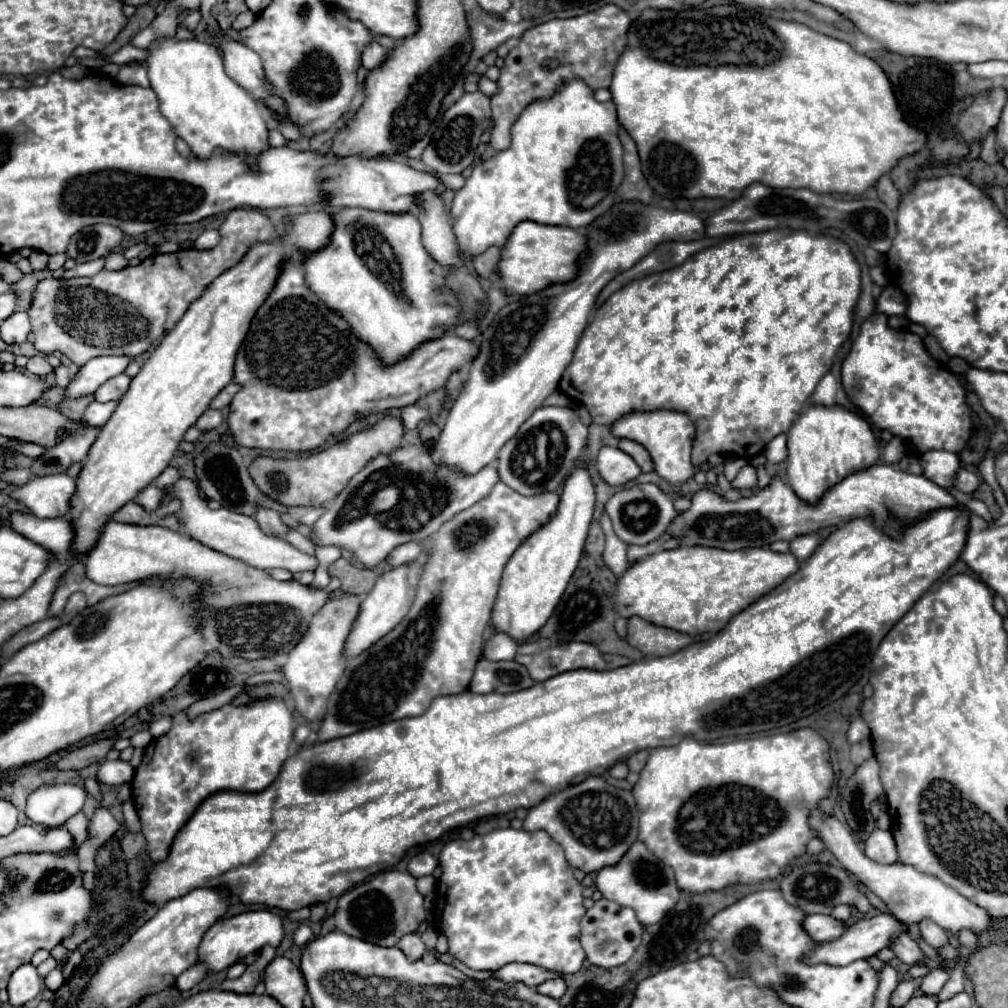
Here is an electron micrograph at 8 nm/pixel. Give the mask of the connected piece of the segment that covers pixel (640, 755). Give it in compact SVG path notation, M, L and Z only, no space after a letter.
M640 750L640 752L632 754L632 756L626 760L626 764L628 764L628 768L630 768L632 772L640 772L642 766L644 766L644 762L646 762L646 758L648 758L648 750Z

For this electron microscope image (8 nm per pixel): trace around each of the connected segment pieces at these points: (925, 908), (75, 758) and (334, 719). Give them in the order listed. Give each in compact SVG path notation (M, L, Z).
M820 806L812 808L808 814L808 824L816 832L816 836L824 842L826 850L830 850L836 860L856 878L860 880L868 890L872 890L876 896L880 896L892 916L896 916L900 922L906 924L918 924L922 918L930 918L944 930L960 932L964 928L972 932L980 932L988 926L992 926L992 918L986 914L986 910L980 910L976 904L968 902L964 896L960 896L956 890L940 882L936 876L928 876L918 872L914 866L894 862L894 864L878 864L862 852L862 848L852 840L852 832L834 816L824 814Z
M100 740L100 742L88 744L84 748L78 748L74 752L66 752L54 764L54 768L58 768L58 770L82 770L94 762L104 760L108 750L112 748L112 744L114 744L114 740Z
M498 482L492 488L492 494L488 494L488 498L476 502L468 510L462 510L460 514L444 522L444 526L432 536L430 558L424 564L424 574L420 578L416 600L410 612L396 628L392 628L386 636L374 642L368 650L348 660L348 666L336 690L332 692L332 698L328 700L328 714L316 734L316 740L324 742L324 738L342 738L344 734L354 734L392 720L420 716L428 710L430 702L436 696L460 694L468 690L476 662L480 660L484 628L492 614L502 570L514 550L520 546L520 542L528 538L528 534L538 530L544 522L548 522L556 506L556 492L522 496L504 482Z

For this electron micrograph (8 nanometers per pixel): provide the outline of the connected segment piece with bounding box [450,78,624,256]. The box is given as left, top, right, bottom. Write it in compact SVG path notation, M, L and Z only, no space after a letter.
M578 78L564 80L550 98L530 102L512 124L510 146L476 164L466 178L466 184L454 196L454 210L450 208L450 214L460 250L470 256L480 254L480 250L486 250L488 246L504 246L512 228L522 220L582 228L588 226L592 218L604 214L604 210L612 206L614 194L624 180L618 130L620 124L616 122L614 102L598 102L594 90Z

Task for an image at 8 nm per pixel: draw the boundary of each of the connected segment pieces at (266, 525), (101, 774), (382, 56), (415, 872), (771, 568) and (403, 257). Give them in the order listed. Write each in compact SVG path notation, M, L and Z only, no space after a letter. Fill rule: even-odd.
M258 510L254 516L260 522L260 528L268 534L268 536L276 536L276 538L284 538L288 534L288 526L280 520L280 514L276 514L274 510Z
M104 760L98 764L98 780L108 786L120 786L130 782L134 776L134 768L122 760Z
M372 42L366 46L364 54L362 54L362 66L370 72L370 70L376 70L388 56L388 48L380 46L378 42Z
M418 852L418 854L414 854L414 856L410 858L410 862L408 862L408 872L410 872L414 878L418 878L418 876L428 876L428 874L432 874L432 872L436 870L436 866L438 866L438 860L436 860L430 852Z
M680 546L674 550L662 550L638 560L618 580L616 596L614 596L616 612L624 618L630 618L636 614L656 626L666 626L690 636L718 632L728 624L732 616L736 616L752 602L756 602L760 596L780 586L788 576L796 574L798 568L800 568L800 562L790 552L780 554L768 548L744 548L744 550L728 552L728 550L706 548L706 546Z
M342 208L332 214L332 222L334 222L334 230L332 230L330 242L324 248L306 254L302 260L306 284L328 308L340 312L340 316L352 326L352 332L358 338L364 338L364 342L368 342L370 346L376 346L376 350L380 350L380 358L384 358L384 362L396 362L396 358L404 358L404 354L408 354L408 350L412 350L412 346L418 346L420 342L424 342L424 338L438 338L440 334L446 334L450 326L458 324L456 322L456 298L452 298L452 294L448 294L448 290L444 290L444 268L436 266L436 262L432 262L432 256L424 250L422 238L420 238L422 228L420 228L418 218L412 212L392 214L392 212L374 212L374 210L362 210L362 208Z

